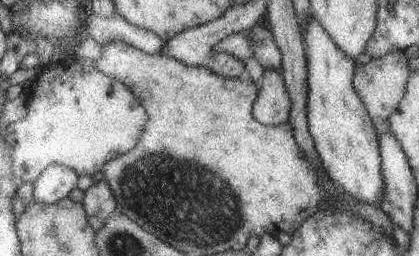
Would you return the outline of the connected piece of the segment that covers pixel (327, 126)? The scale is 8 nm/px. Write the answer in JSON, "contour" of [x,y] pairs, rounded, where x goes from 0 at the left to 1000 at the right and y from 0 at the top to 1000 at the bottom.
{"contour":[[[749,66],[728,98],[723,172],[733,254],[733,484],[761,637],[816,746],[850,770],[857,793],[905,805],[916,762],[905,535],[840,332],[847,238],[792,160]]]}

